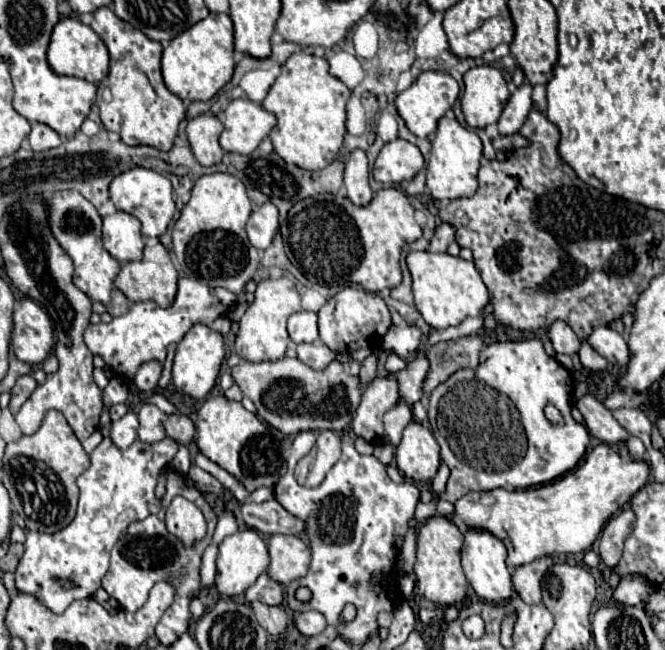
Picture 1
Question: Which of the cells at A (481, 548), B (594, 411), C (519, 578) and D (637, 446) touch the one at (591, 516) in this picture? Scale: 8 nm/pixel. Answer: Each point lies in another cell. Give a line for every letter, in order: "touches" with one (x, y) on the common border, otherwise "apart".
A: touches (498, 539)
B: touches (605, 443)
C: touches (533, 561)
D: touches (638, 460)

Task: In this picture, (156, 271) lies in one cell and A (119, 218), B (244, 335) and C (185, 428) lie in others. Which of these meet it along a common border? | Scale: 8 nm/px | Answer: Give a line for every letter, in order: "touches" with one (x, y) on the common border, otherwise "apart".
A: touches (137, 259)
B: apart
C: apart

